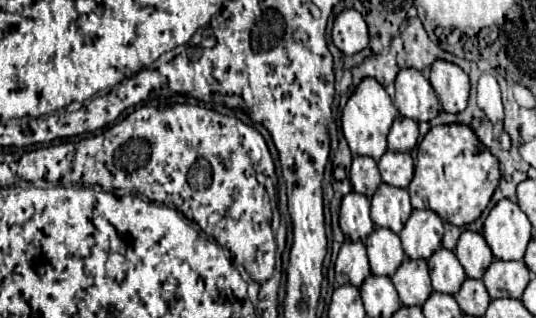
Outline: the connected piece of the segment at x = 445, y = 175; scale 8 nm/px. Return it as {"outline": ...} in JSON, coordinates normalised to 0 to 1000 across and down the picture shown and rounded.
{"outline":[[[812,396],[782,453],[774,553],[763,579],[767,648],[800,654],[823,679],[823,692],[845,711],[871,711],[886,698],[909,654],[927,579],[931,579],[931,516],[924,491],[897,465],[897,447],[875,396]]]}

